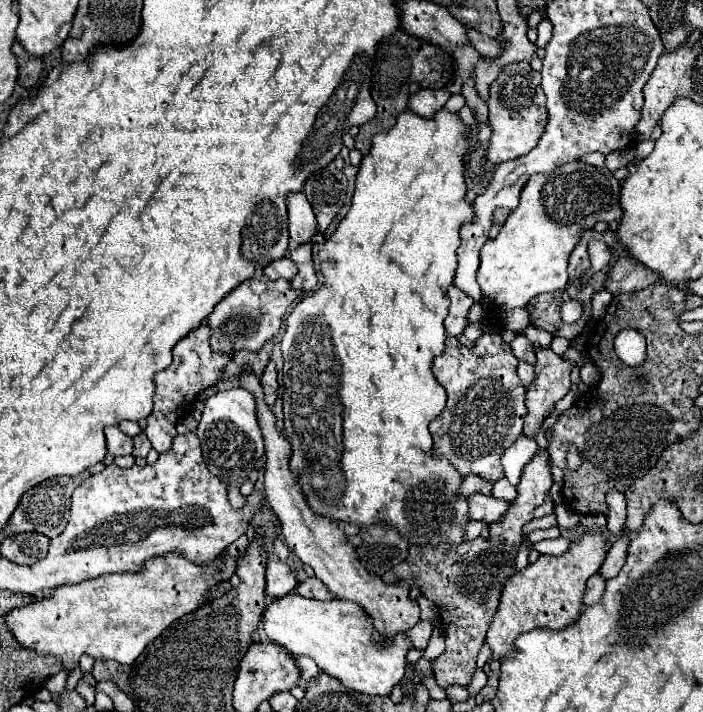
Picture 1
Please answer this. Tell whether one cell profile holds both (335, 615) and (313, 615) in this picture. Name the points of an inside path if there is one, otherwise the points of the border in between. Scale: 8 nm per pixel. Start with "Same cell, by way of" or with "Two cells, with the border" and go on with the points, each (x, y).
Same cell, by way of (324, 620)

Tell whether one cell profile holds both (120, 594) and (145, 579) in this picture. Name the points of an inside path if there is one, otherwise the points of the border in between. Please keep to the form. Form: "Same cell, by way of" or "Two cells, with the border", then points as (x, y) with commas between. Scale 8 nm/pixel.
Same cell, by way of (133, 583)

